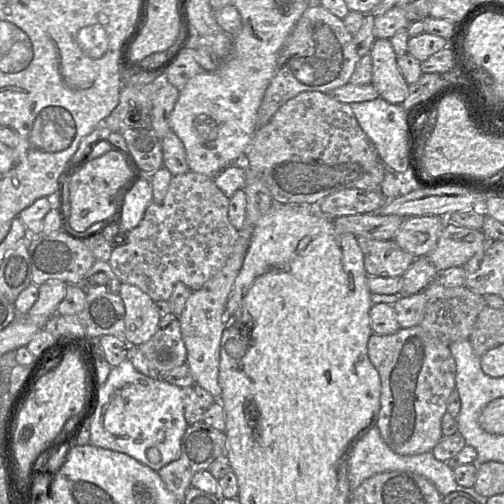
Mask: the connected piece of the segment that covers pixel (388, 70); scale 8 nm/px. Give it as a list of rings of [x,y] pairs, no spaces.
[[[375,39],[369,54],[372,58],[371,84],[387,102],[402,104],[408,96],[409,85],[398,67],[390,40]]]

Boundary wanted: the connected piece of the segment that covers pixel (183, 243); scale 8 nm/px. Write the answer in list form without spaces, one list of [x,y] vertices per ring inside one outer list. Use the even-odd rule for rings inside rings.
[[[188,171],[186,173],[173,176],[163,201],[161,203],[155,203],[152,201],[147,207],[140,223],[135,228],[127,232],[126,242],[121,246],[113,248],[108,261],[113,272],[121,283],[137,286],[147,295],[149,295],[154,302],[159,300],[168,301],[177,282],[184,283],[192,291],[201,288],[205,282],[207,282],[224,266],[238,238],[238,231],[232,226],[228,218],[229,201],[230,199],[215,185],[214,177],[209,177],[193,171]]]

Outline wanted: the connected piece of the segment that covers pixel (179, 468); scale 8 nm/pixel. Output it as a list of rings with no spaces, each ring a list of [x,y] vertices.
[[[203,421],[189,424],[181,438],[181,454],[177,460],[174,460],[162,467],[158,474],[165,483],[169,491],[171,491],[179,502],[183,502],[187,490],[191,487],[193,476],[202,470],[207,470],[210,464],[220,456],[227,454],[227,437],[224,431],[219,431]]]

